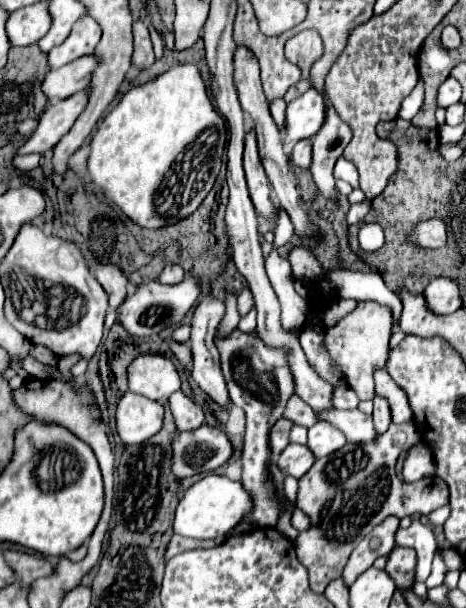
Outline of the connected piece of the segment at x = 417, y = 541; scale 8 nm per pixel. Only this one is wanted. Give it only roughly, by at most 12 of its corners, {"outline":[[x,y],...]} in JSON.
{"outline":[[418,518],[398,528],[396,544],[418,554],[416,582],[430,574],[436,538]]}

